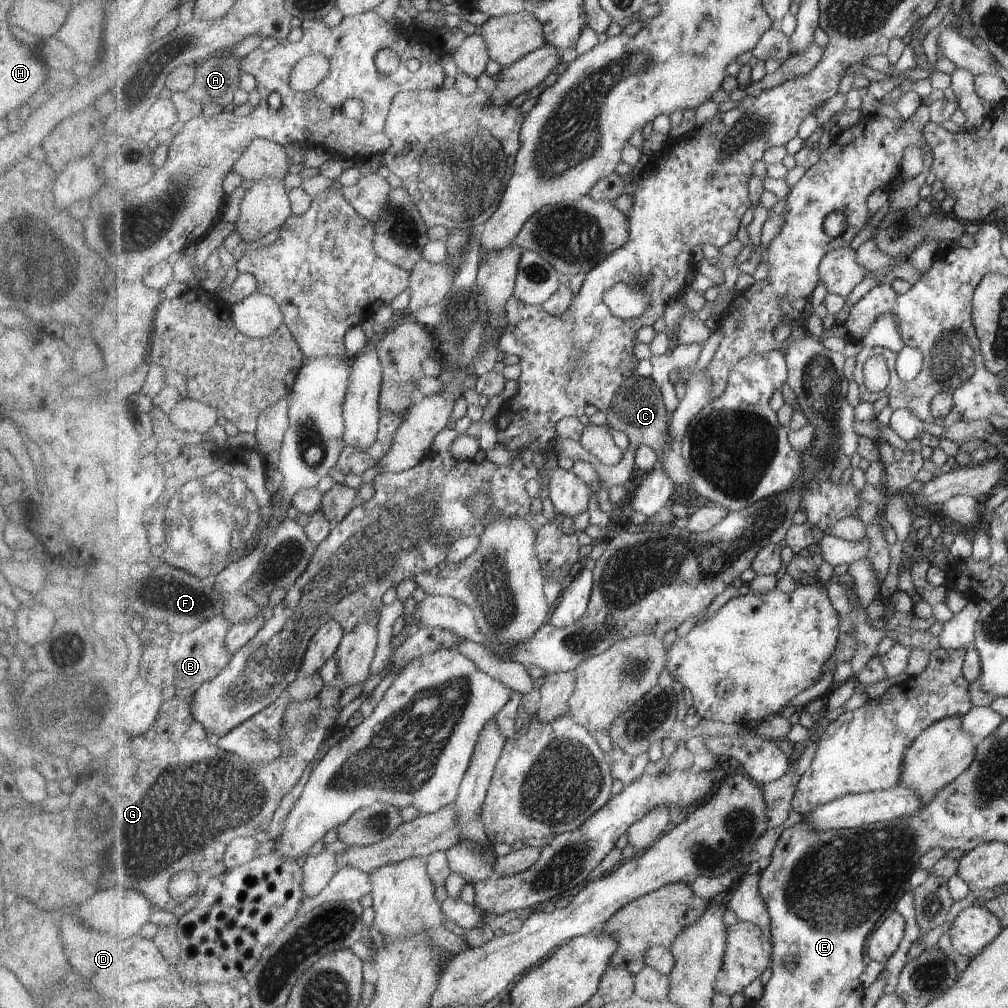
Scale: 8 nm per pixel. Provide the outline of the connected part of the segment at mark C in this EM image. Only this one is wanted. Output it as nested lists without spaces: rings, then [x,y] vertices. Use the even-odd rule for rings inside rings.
[[[634,373],[631,378],[627,378],[619,388],[607,417],[607,425],[615,431],[625,433],[630,443],[635,444],[638,448],[643,445],[651,446],[659,455],[659,459],[663,461],[665,472],[674,484],[681,486],[681,484],[691,483],[693,476],[687,468],[685,458],[680,451],[667,442],[670,435],[669,412],[664,402],[663,392],[651,376],[643,378]]]

